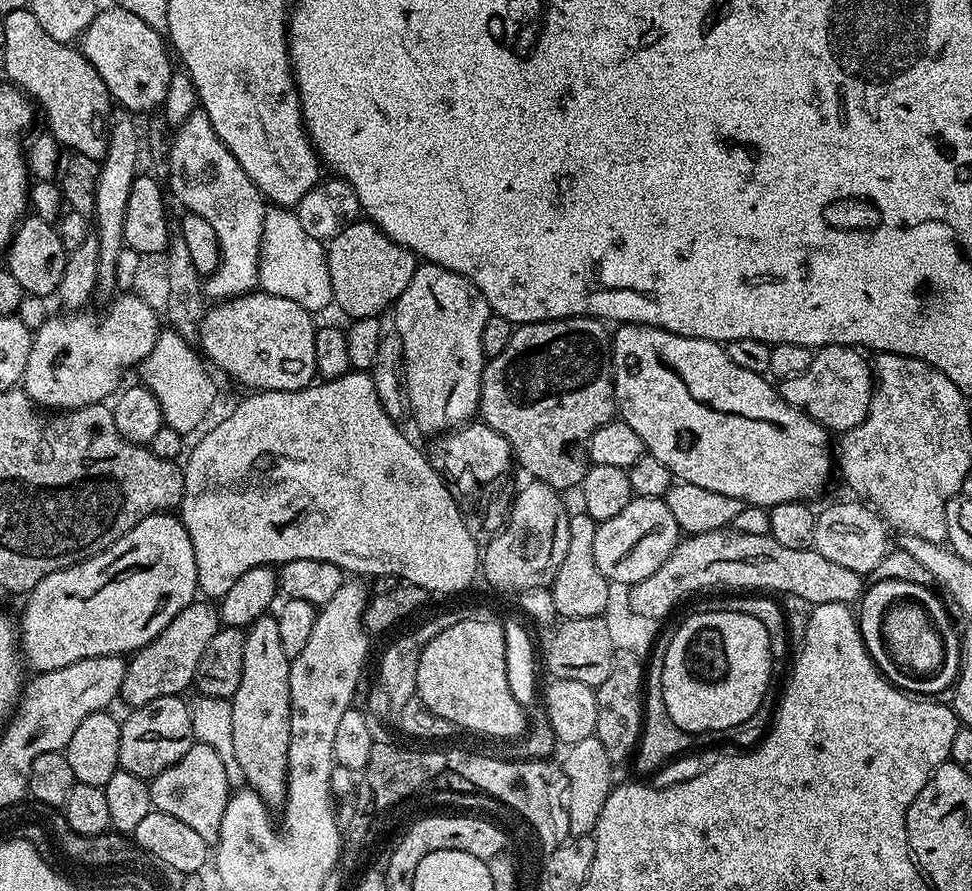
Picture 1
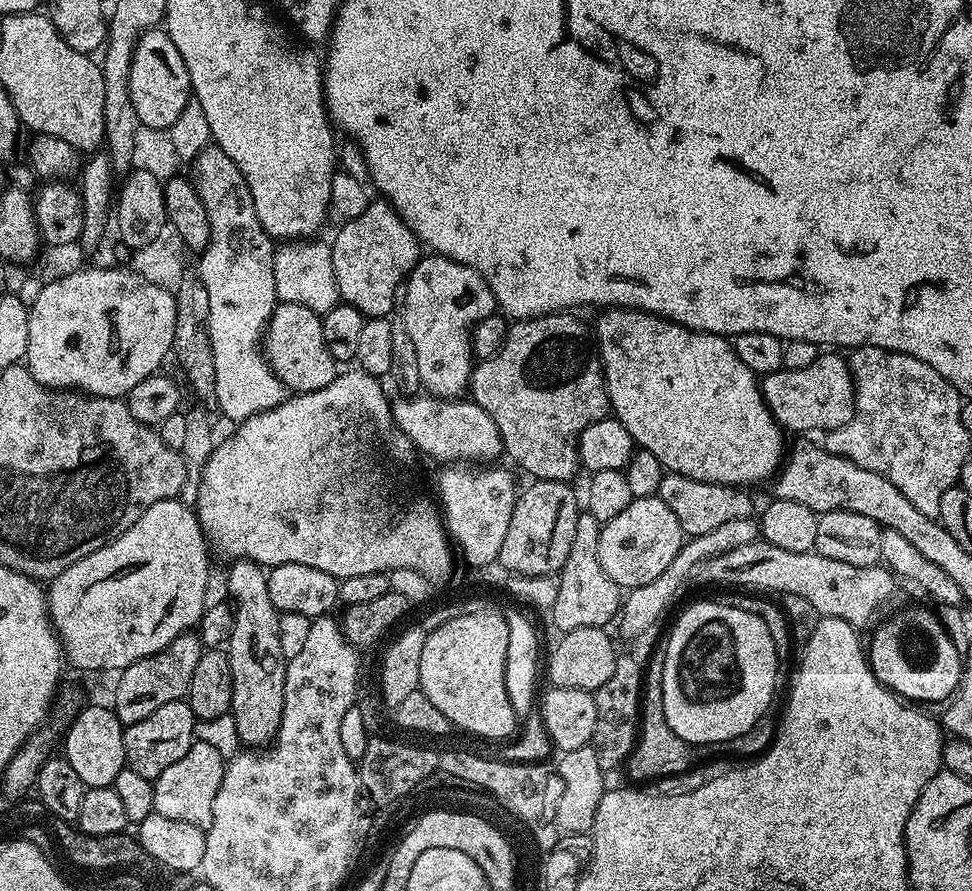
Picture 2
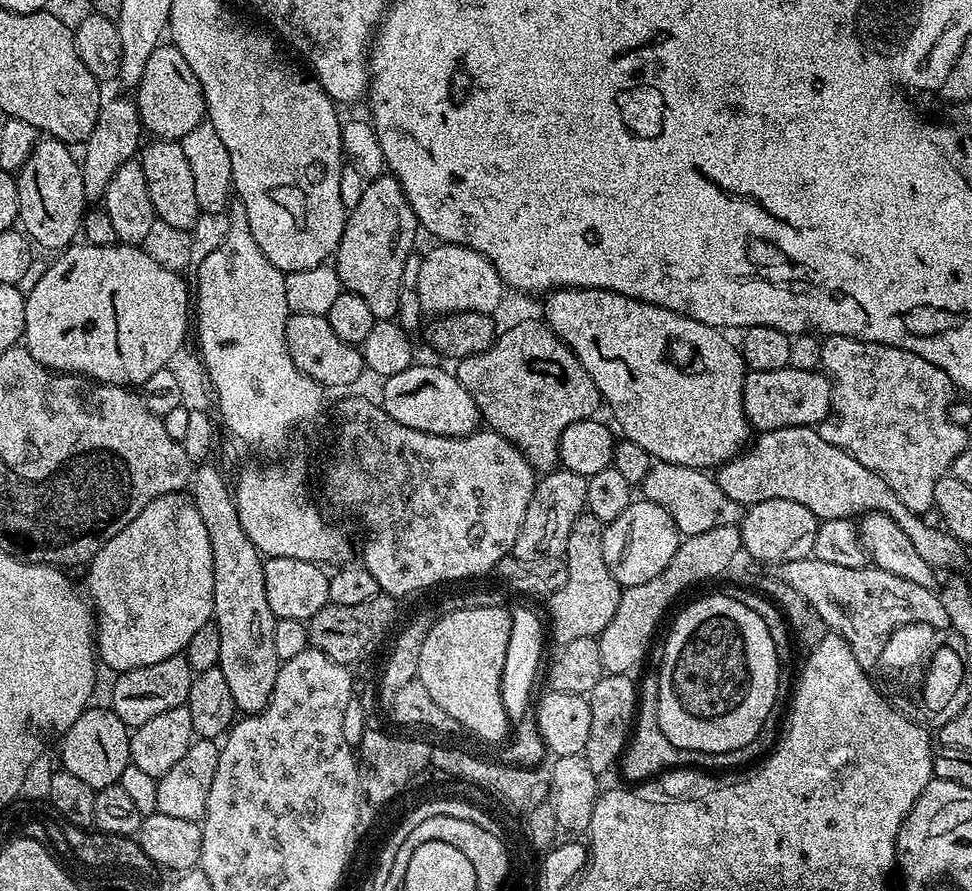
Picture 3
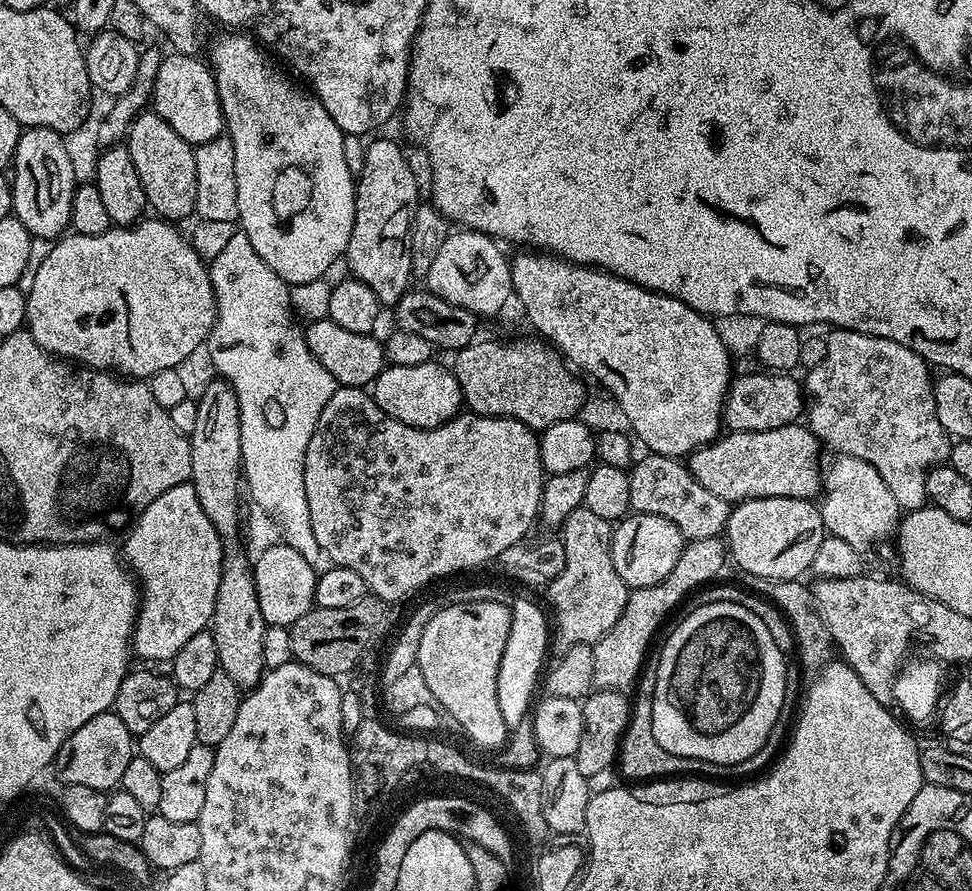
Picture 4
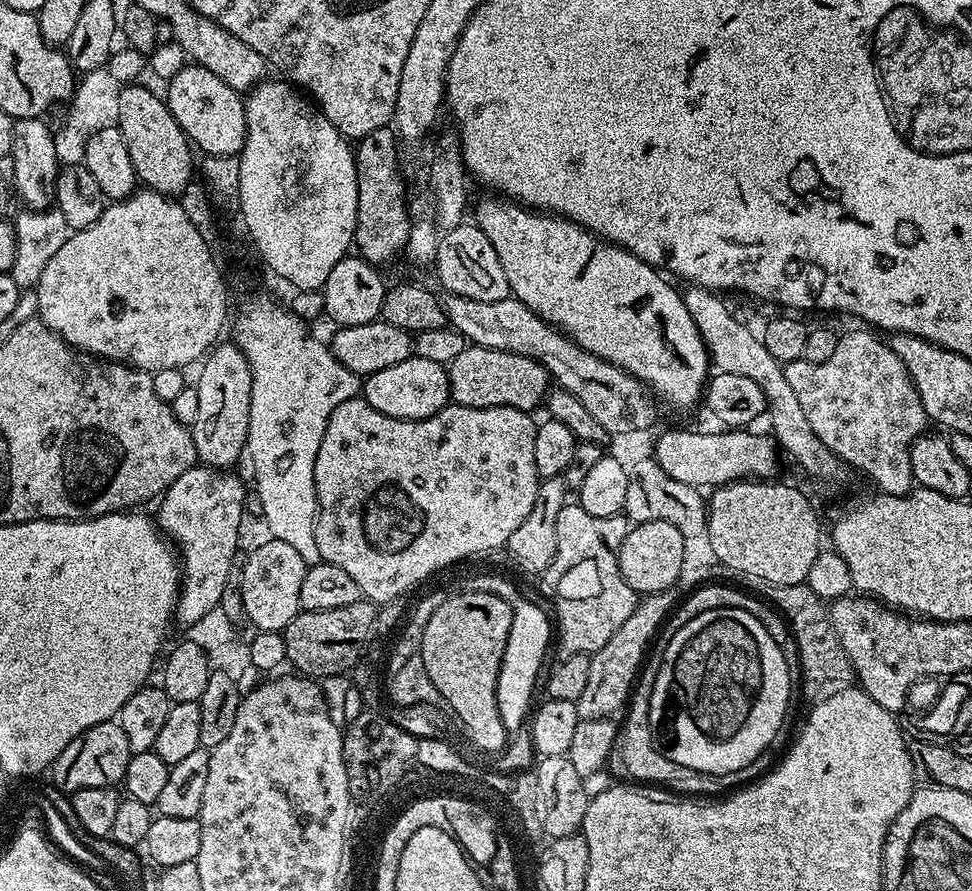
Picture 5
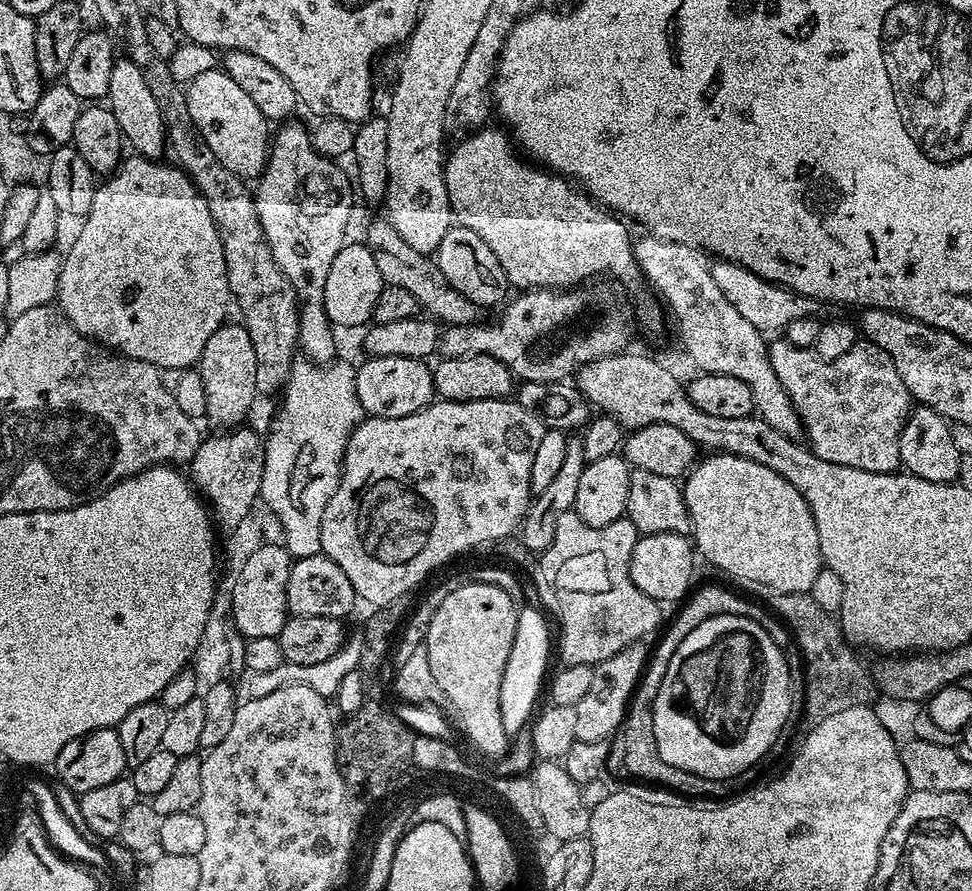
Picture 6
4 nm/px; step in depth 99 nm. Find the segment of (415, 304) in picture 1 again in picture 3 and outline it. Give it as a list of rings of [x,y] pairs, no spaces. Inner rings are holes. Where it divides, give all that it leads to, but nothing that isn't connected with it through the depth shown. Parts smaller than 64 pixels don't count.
[[[440,242],[435,246],[423,253],[422,270],[418,270],[418,302],[425,314],[439,318],[455,312],[495,313],[506,293],[506,285],[492,263],[473,248],[461,244]]]

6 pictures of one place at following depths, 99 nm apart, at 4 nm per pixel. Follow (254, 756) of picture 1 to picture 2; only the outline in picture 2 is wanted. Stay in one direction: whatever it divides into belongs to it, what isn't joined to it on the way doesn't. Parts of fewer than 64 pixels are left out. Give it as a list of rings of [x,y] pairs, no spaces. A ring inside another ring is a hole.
[[[232,560],[228,568],[228,592],[232,609],[232,629],[226,651],[230,658],[232,711],[241,745],[260,750],[271,744],[282,722],[288,669],[278,642],[280,611],[270,602],[268,577],[252,560]]]

